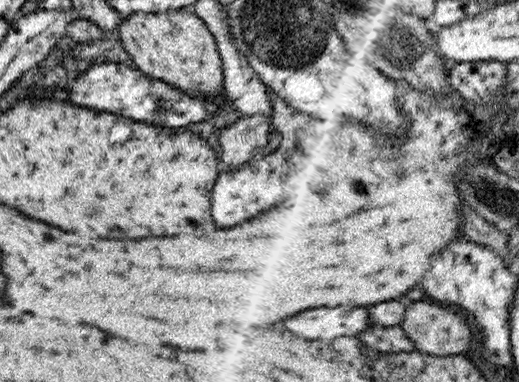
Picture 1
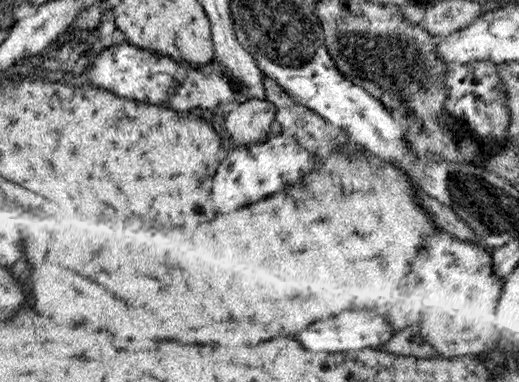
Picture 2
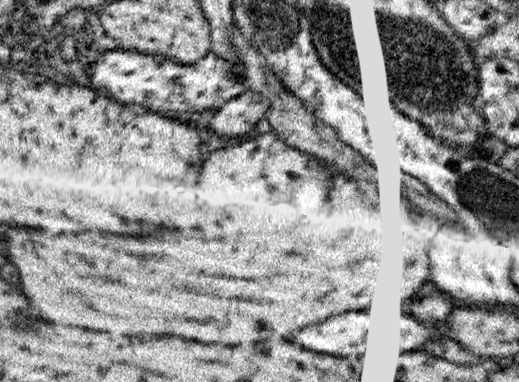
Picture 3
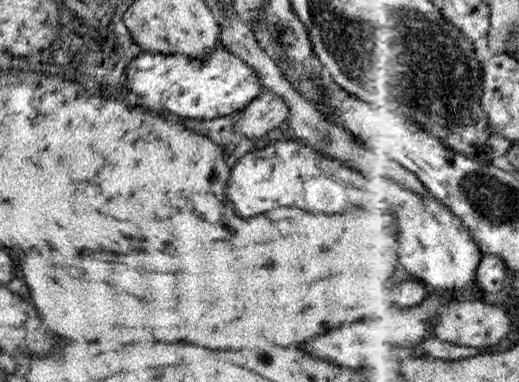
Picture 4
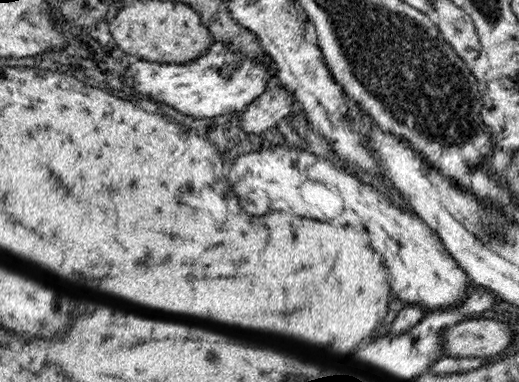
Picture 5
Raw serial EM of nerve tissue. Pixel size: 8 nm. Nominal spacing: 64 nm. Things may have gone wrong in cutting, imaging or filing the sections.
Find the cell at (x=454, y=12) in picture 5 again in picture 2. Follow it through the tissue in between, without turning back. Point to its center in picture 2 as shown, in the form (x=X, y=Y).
(x=440, y=19)

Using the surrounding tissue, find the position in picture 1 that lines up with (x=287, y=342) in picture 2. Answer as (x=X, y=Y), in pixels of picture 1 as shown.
(x=278, y=330)

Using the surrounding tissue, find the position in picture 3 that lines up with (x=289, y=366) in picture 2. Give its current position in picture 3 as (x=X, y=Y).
(x=281, y=369)

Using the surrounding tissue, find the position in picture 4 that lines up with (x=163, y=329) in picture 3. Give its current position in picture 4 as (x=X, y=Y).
(x=164, y=334)

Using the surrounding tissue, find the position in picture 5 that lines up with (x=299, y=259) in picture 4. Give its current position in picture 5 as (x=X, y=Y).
(x=300, y=273)

